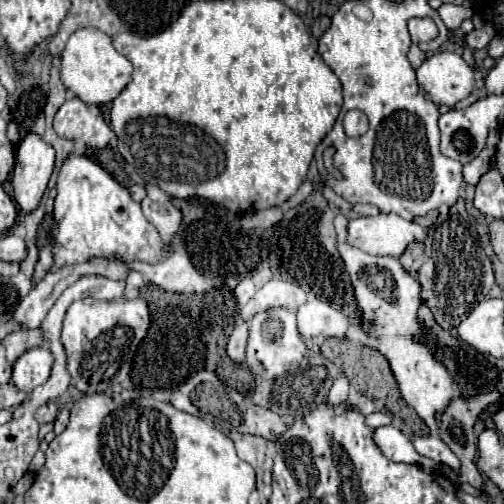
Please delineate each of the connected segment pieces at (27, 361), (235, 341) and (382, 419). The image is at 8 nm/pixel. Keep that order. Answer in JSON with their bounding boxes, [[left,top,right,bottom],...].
[[12,347,54,393],[228,323,248,363],[364,413,392,429]]

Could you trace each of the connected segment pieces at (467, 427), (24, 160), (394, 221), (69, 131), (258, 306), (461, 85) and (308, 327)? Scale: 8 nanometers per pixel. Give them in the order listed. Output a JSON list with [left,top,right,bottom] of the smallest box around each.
[[436,391,500,489],[12,131,54,213],[348,213,426,257],[54,97,114,149],[240,279,306,319],[416,51,474,105],[298,297,348,339]]

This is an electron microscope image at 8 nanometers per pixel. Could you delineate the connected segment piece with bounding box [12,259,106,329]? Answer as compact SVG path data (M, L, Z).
M94 259L90 263L78 263L78 265L66 265L56 273L46 273L46 277L20 301L20 305L16 307L16 311L12 313L12 319L28 329L36 329L40 327L40 323L44 321L46 313L50 311L50 307L54 305L54 301L60 297L60 293L70 287L74 281L78 281L84 275L92 275L92 273L100 273L104 275L106 261L102 259Z

